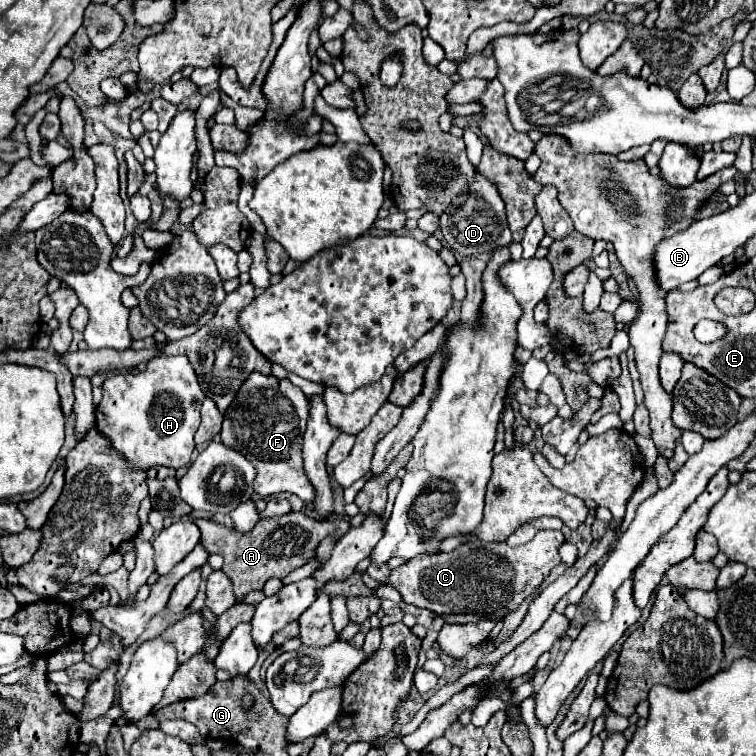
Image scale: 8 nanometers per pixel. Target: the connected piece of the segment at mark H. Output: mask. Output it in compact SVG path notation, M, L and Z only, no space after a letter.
M184 355L176 357L154 357L148 367L140 373L118 373L108 377L102 385L102 403L96 407L96 429L110 441L110 445L128 461L136 471L146 471L156 465L180 469L192 459L194 433L200 425L200 405L206 399L198 377Z

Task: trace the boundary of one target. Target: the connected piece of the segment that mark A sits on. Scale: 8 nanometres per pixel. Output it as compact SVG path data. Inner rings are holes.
M290 511L282 517L260 519L250 533L242 533L242 535L234 529L228 529L224 525L204 521L204 519L198 519L196 525L202 533L202 541L204 541L204 547L208 549L208 553L218 553L218 555L224 557L222 571L232 581L236 603L242 603L250 591L262 591L262 587L268 579L272 579L272 577L282 579L290 571L308 563L312 559L308 555L316 555L316 549L318 549L320 541L326 539L324 537L324 527L328 523L316 521L302 511L298 511L298 513ZM304 547L314 549L314 551L310 553Z

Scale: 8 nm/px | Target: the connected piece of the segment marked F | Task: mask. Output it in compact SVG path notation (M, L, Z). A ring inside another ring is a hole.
M252 373L240 387L232 405L226 409L220 433L222 443L242 453L256 467L254 493L262 499L288 491L298 495L304 503L312 501L312 485L308 485L300 465L300 441L304 437L308 413L308 397L298 387L294 387L288 379L276 379L262 373ZM264 403L274 403L274 419L258 415L256 407Z

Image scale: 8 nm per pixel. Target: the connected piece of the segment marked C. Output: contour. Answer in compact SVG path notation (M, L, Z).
M540 531L532 541L522 547L510 547L508 543L484 543L484 541L468 541L458 545L450 553L436 553L436 555L418 555L406 561L402 567L392 571L392 587L400 591L402 599L410 605L428 609L436 615L458 615L458 613L472 613L472 615L496 615L506 617L508 613L516 611L524 599L532 597L532 593L544 583L554 567L560 565L558 547L564 543L562 531Z

